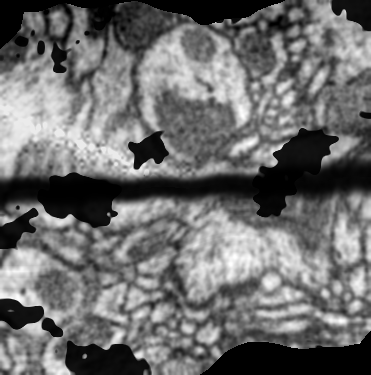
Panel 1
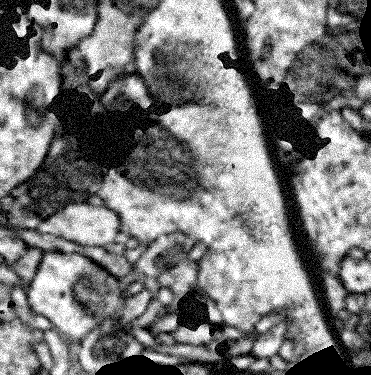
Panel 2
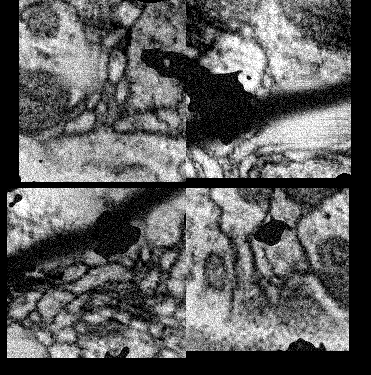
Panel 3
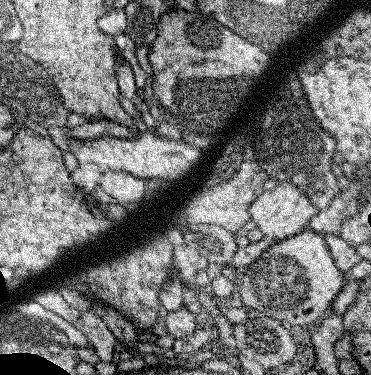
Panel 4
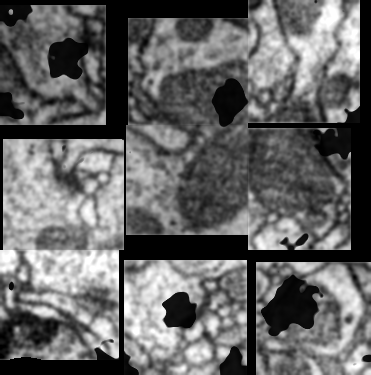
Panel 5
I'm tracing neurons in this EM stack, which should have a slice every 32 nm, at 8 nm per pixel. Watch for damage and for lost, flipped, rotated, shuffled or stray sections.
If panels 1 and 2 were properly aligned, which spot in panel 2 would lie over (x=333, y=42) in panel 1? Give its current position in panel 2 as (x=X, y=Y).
(x=274, y=12)

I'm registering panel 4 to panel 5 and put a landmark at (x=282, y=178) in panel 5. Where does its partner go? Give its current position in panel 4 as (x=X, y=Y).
(x=279, y=139)

